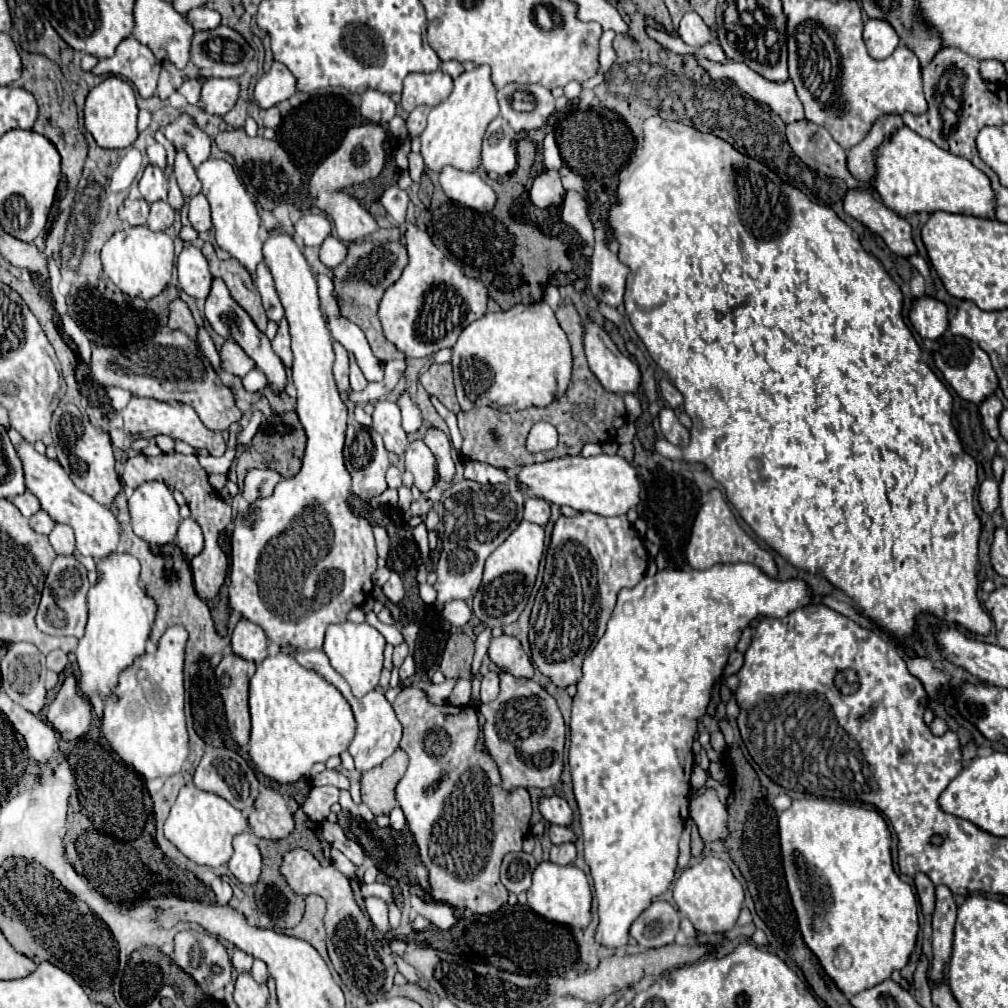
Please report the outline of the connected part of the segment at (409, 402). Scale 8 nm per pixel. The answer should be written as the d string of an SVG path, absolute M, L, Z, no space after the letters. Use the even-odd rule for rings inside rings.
M403 390L397 398L397 406L401 408L401 416L403 416L403 428L407 434L413 434L419 430L421 426L421 408L419 404L411 398L411 394L407 390Z

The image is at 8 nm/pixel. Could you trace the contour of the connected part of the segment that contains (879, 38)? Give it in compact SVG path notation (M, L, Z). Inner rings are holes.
M873 18L865 22L863 40L869 56L873 56L875 60L883 60L891 56L899 44L899 36L895 34L893 26L885 20L873 20Z

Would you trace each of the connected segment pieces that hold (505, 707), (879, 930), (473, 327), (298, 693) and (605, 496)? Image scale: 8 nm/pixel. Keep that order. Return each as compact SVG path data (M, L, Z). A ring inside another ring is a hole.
M499 670L501 692L499 696L481 706L479 712L485 716L483 738L485 750L493 758L501 774L503 790L515 788L551 788L559 782L563 770L563 744L565 724L559 706L545 688L533 680L515 678Z
M793 800L793 806L779 816L779 842L801 936L833 984L843 994L859 994L891 978L895 970L903 970L917 944L917 897L893 868L891 832L881 814L833 800Z
M545 302L535 304L515 304L509 310L487 312L483 318L471 322L459 336L453 348L453 376L457 388L457 400L463 412L469 412L475 400L482 400L484 404L496 407L505 413L511 413L531 406L549 406L559 396L567 392L571 382L571 368L573 368L573 352L571 344L559 326L553 308Z
M287 652L267 656L251 678L249 690L249 708L251 708L251 738L249 738L249 756L259 772L277 780L281 784L297 782L301 776L307 776L311 766L317 762L327 762L331 756L343 754L353 736L355 736L355 718L351 706L341 696L341 692L323 680L317 672L303 668Z
M599 454L591 458L563 456L543 464L523 466L523 470L517 474L517 480L527 484L527 496L537 496L559 506L565 504L579 512L589 510L599 516L627 514L641 502L641 482L637 468L617 454Z

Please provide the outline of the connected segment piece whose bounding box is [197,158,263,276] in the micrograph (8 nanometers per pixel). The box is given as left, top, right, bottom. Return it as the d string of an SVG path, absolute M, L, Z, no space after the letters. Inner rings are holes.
M217 158L205 160L197 168L197 176L203 184L203 196L211 204L211 218L213 218L215 238L217 238L219 248L227 250L251 272L251 276L255 276L255 268L263 260L263 254L261 254L263 244L259 240L259 214L257 214L255 202L249 198L233 166L227 160L217 160Z

